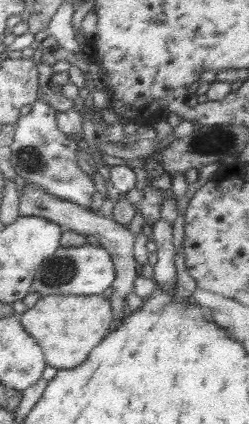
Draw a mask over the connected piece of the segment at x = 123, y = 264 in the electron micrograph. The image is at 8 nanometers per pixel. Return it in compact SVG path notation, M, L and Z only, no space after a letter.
M35 183L25 184L22 191L23 193L20 202L20 213L23 216L39 215L61 224L64 229L75 231L87 236L93 235L100 242L101 246L109 250L109 254L113 256L113 263L116 267L116 281L113 282L113 294L109 299L112 303L112 307L114 308L114 324L113 328L111 329L112 332L112 330L116 328L116 324L118 324L121 319L125 319L125 317L127 317L128 313L125 314L125 312L123 312L123 307L125 306L125 297L127 297L129 293L133 293L133 280L136 271L134 267L135 262L133 260L133 251L135 250L133 248L134 235L131 233L131 230L129 230L129 228L126 228L126 226L123 226L121 222L115 222L115 218L112 218L111 216L103 216L99 212L92 211L90 208L83 207L75 202L67 201L57 195L47 193L43 187L39 187L39 185L35 185Z

